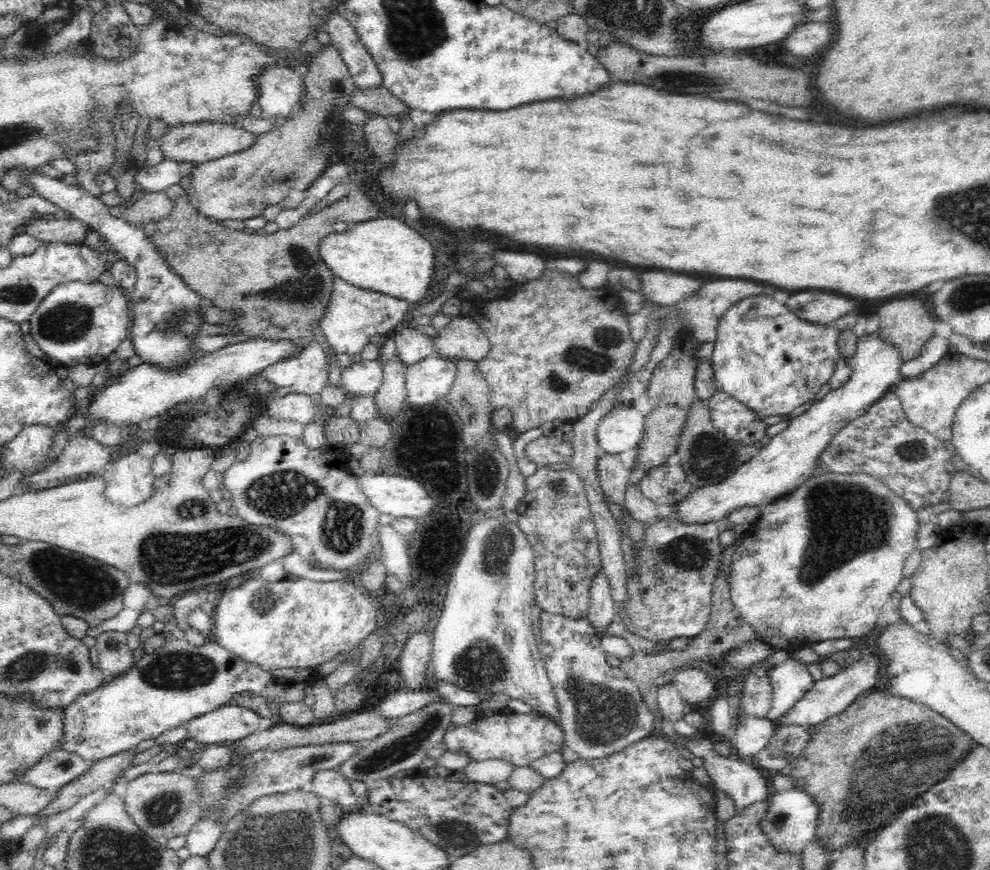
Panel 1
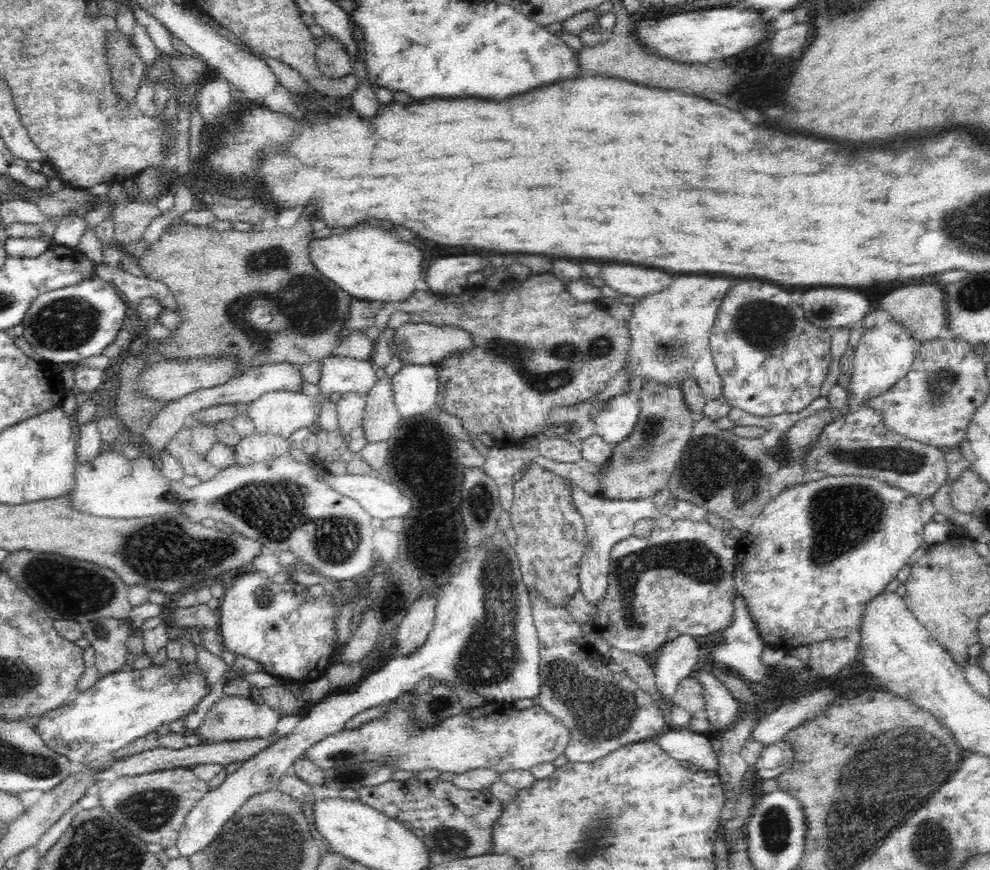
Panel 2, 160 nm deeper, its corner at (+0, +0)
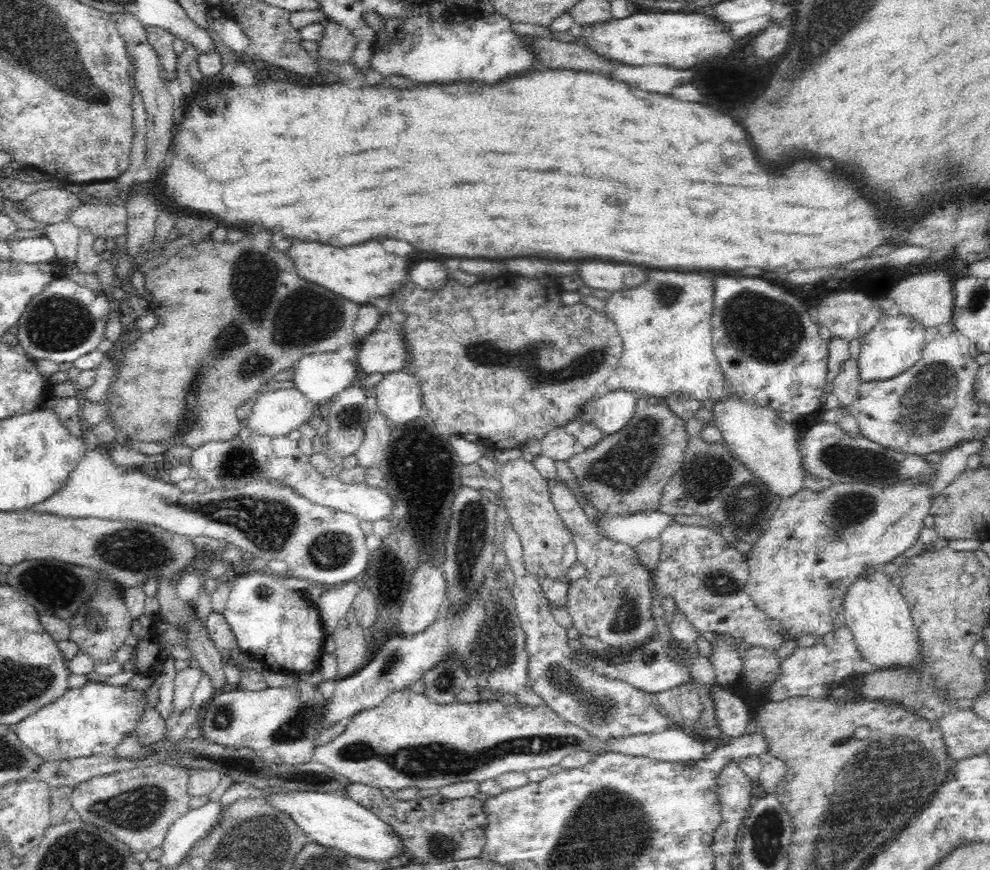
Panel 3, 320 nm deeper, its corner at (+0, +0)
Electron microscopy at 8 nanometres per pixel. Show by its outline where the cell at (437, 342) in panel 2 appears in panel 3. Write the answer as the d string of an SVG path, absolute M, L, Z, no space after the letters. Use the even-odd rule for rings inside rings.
M400 329L375 331L357 348L355 365L366 374L407 370L407 348Z

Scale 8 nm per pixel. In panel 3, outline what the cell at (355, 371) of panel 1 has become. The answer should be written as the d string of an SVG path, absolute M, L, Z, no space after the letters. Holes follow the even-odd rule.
M336 352L303 356L292 367L294 388L315 404L330 401L358 378L358 367Z

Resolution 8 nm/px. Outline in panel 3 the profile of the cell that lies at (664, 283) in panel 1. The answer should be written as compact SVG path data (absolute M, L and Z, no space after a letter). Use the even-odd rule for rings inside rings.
M596 260L580 264L576 272L590 288L608 290L610 293L634 288L646 280L645 270L640 270L638 266Z

